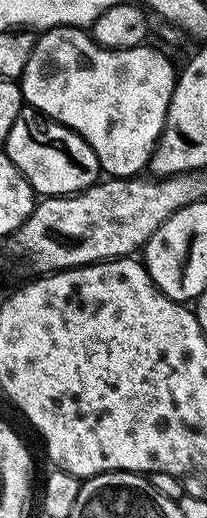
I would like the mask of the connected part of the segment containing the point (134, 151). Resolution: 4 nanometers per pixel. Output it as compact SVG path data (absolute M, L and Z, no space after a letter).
M60 25L51 28L50 31L44 31L36 38L35 48L29 57L29 65L25 65L21 76L21 86L23 89L23 98L26 106L34 107L43 115L48 115L51 119L56 119L61 125L73 129L83 140L97 153L97 161L100 168L111 177L135 177L140 174L139 171L148 166L151 162L151 155L159 143L159 134L163 131L165 117L169 109L169 101L173 97L173 89L177 78L177 67L174 67L165 56L159 51L154 51L151 45L141 47L129 47L126 49L116 49L114 47L102 47L91 38L90 34L79 25Z

